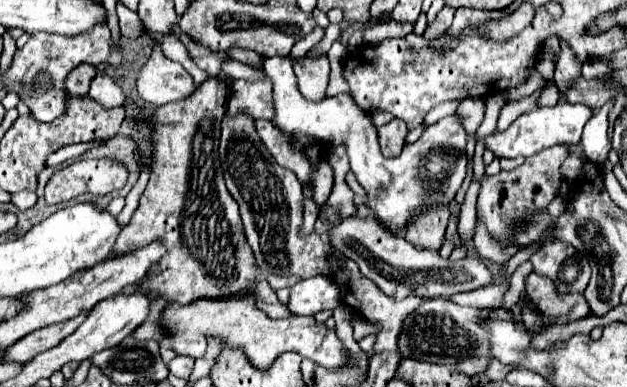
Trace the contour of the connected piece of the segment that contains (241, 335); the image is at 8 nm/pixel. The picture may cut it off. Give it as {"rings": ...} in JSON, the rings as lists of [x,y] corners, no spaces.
{"rings":[[[251,295],[227,301],[203,299],[201,303],[191,305],[169,305],[161,311],[159,323],[163,323],[163,327],[171,331],[169,341],[173,343],[175,351],[193,359],[205,353],[209,335],[219,335],[227,341],[227,347],[245,349],[251,363],[259,369],[267,369],[285,351],[295,351],[301,357],[307,357],[327,369],[341,369],[349,363],[347,349],[343,347],[335,331],[327,329],[323,323],[317,323],[313,317],[293,315],[287,319],[271,319],[255,307]]]}

